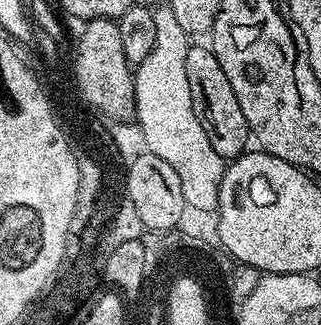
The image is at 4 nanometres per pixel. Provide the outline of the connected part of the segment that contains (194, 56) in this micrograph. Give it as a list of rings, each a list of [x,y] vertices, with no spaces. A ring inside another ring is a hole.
[[[190,46],[184,57],[184,74],[188,77],[188,89],[192,92],[192,105],[196,109],[196,117],[200,125],[204,125],[204,133],[208,133],[208,141],[212,144],[212,149],[220,153],[223,161],[237,159],[251,146],[250,126],[240,109],[240,101],[236,101],[232,81],[228,81],[220,61],[216,61],[214,52],[209,46]]]

